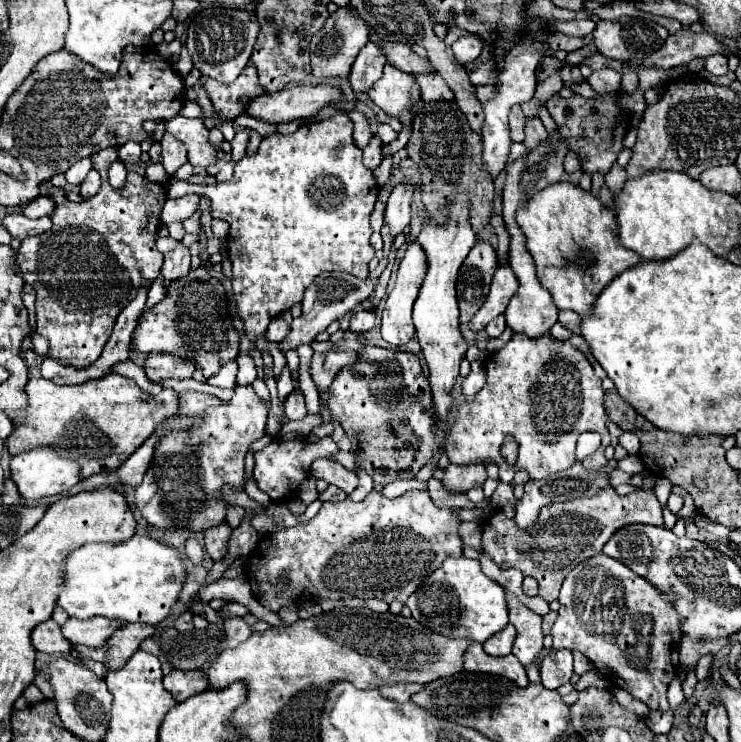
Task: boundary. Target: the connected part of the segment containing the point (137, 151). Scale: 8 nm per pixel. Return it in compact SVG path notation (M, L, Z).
M129 141L119 147L119 161L123 163L137 163L141 157L141 145L135 141Z

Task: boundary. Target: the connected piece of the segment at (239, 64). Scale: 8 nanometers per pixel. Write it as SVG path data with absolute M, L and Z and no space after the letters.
M203 7L193 13L187 27L187 49L193 57L193 65L207 77L233 83L247 67L251 51L259 35L257 15L251 11L239 11L231 7Z

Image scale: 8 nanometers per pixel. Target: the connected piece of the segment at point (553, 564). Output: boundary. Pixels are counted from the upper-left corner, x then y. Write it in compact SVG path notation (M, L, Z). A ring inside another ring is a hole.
M609 487L597 497L543 507L531 529L517 527L515 519L507 517L503 511L491 513L483 527L483 551L497 565L507 563L513 569L519 569L525 577L535 577L539 583L539 595L551 603L557 599L563 579L577 563L599 555L615 531L633 523L663 527L662 505L655 493L651 489L637 489L629 495L617 495L615 489Z

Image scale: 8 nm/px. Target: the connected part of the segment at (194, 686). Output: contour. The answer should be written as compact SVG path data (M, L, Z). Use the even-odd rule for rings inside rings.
M171 671L163 677L165 689L173 695L177 703L201 693L207 689L207 679L203 671Z

